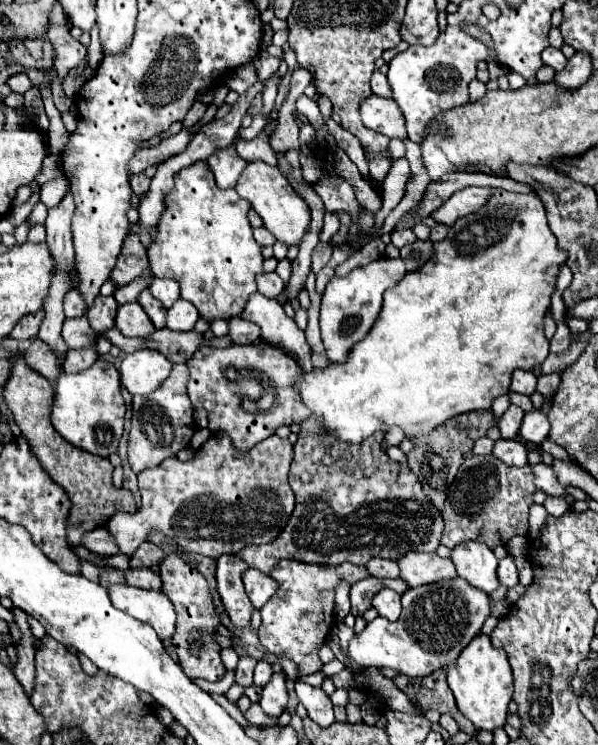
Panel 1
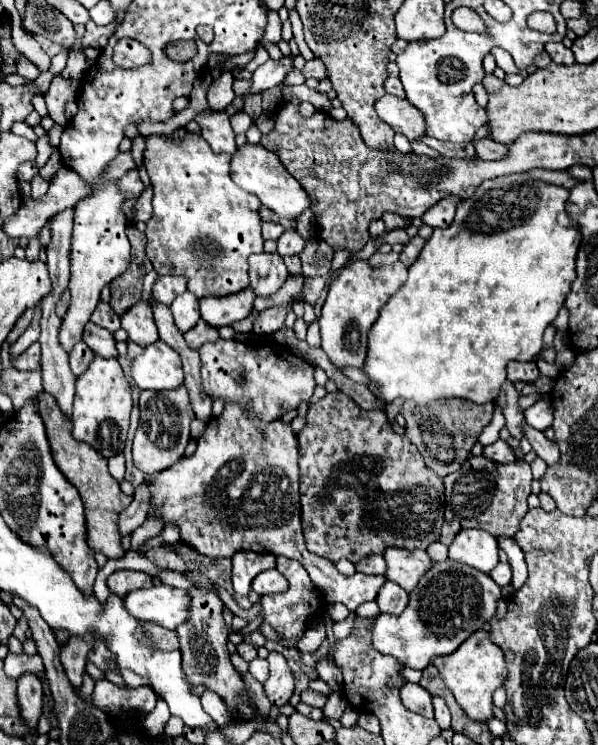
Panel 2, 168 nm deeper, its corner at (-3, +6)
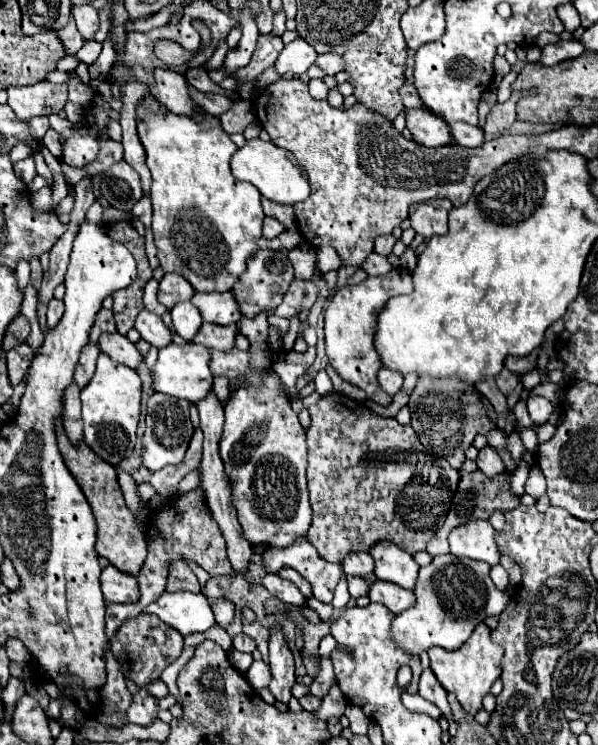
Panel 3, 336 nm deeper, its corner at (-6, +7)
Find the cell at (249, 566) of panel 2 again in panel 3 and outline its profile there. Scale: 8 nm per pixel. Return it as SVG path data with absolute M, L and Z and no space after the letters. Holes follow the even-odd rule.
M307 536L297 538L295 544L287 548L269 548L263 554L263 562L269 572L277 572L283 566L297 570L313 586L313 596L325 604L333 600L333 590L343 574L341 564L325 562Z

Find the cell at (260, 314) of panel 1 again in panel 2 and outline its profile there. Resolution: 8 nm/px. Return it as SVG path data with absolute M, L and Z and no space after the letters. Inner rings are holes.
M246 287L240 295L228 299L200 299L202 319L212 327L232 325L234 321L246 319L254 311L254 291Z

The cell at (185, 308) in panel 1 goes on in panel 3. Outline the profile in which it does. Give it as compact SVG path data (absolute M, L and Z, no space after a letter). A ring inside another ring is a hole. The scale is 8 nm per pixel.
M181 302L179 306L173 306L171 316L173 316L173 326L175 326L177 334L187 342L191 342L195 338L195 334L199 332L199 328L203 324L199 310L191 302Z

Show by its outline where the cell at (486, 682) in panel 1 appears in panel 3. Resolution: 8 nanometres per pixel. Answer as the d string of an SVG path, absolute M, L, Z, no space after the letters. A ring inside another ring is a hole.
M479 624L471 638L455 652L443 650L443 648L429 648L427 650L431 658L431 670L441 682L441 686L447 692L453 692L459 700L459 704L469 712L475 714L477 710L483 708L481 700L485 694L489 694L491 684L501 676L501 658L503 658L503 648L491 640L491 628L487 624Z

